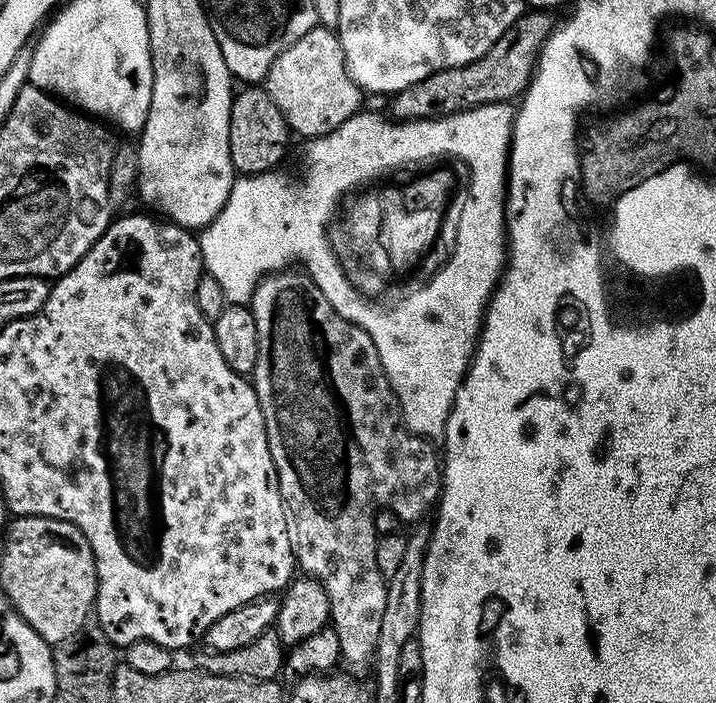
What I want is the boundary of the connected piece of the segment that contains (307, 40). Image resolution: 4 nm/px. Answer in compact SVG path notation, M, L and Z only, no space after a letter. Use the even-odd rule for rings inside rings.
M323 26L302 34L298 42L274 58L266 77L266 91L285 116L289 129L303 138L328 135L362 108L362 90L346 70L340 37Z

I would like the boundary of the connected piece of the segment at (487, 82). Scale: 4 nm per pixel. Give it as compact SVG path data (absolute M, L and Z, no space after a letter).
M528 10L519 16L474 62L461 68L438 70L430 74L430 78L422 78L422 82L414 82L414 86L406 86L406 90L395 93L391 97L391 119L401 120L433 120L436 116L449 116L467 108L477 108L483 104L507 104L523 97L529 84L532 82L532 73L536 71L536 62L540 59L540 51L548 35L553 30L553 13L548 10Z

